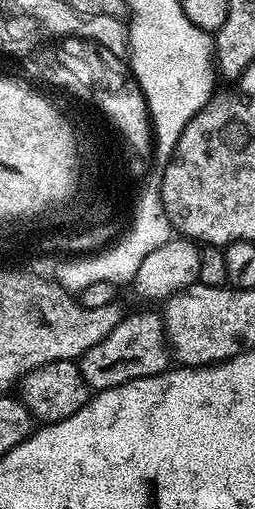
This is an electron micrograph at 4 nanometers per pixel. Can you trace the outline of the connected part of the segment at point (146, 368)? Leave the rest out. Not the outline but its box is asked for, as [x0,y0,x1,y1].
[77,312,173,391]

